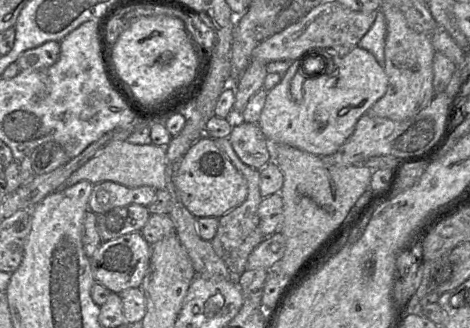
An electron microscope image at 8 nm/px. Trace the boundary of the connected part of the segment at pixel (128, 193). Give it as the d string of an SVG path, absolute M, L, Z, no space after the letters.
M104 181L94 184L88 208L99 214L115 207L130 204L140 204L147 207L155 198L156 191L149 186L127 187L116 182Z

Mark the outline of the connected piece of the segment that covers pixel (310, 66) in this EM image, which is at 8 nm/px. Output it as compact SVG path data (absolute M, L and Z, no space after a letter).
M354 47L348 54L340 56L333 48L314 48L308 50L300 58L293 61L287 72L283 75L282 80L273 89L268 91L265 105L261 111L258 126L262 133L269 141L271 145L284 144L295 147L302 151L317 155L317 156L328 156L334 154L343 143L353 133L355 126L359 119L366 114L369 109L381 99L387 91L388 77L382 66L379 65L376 58L369 51L359 47Z

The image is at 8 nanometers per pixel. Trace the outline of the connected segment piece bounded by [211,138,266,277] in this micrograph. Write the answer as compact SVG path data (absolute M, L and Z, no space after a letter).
M228 138L214 139L216 145L227 155L236 169L247 182L248 194L246 200L235 209L219 218L216 235L211 240L217 255L225 262L231 274L240 276L247 269L250 253L266 238L260 230L258 208L263 199L260 192L260 171L243 163L234 151Z

